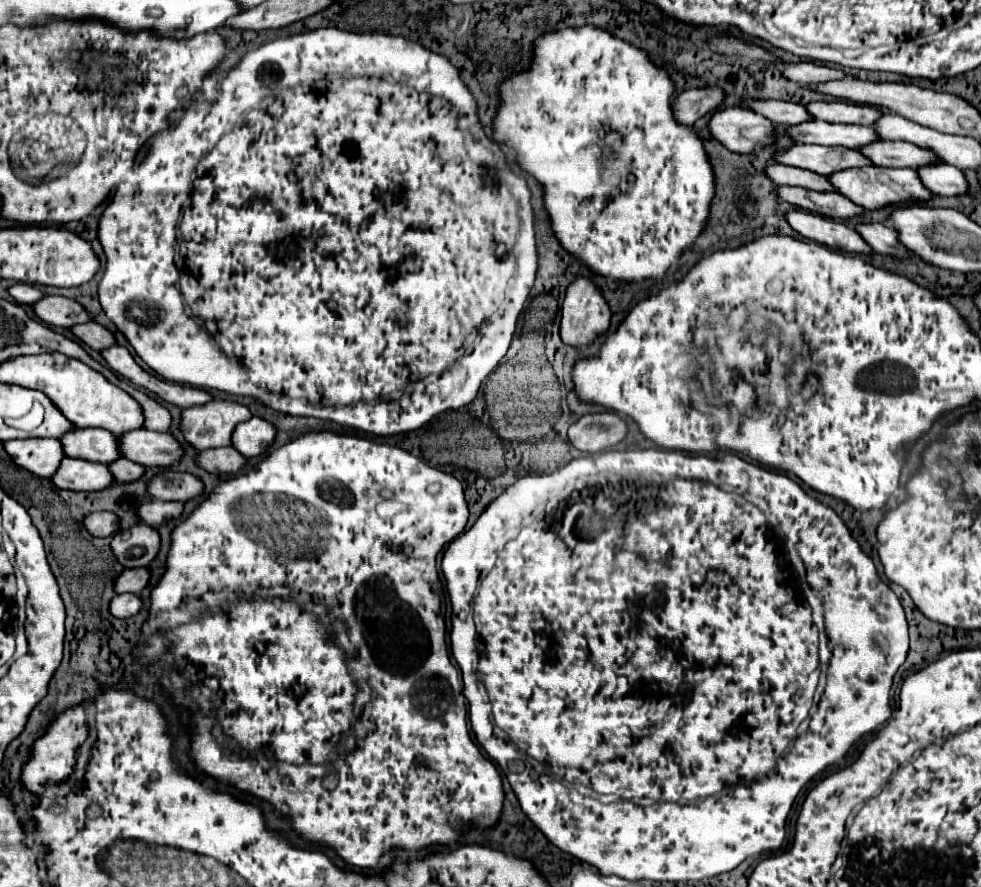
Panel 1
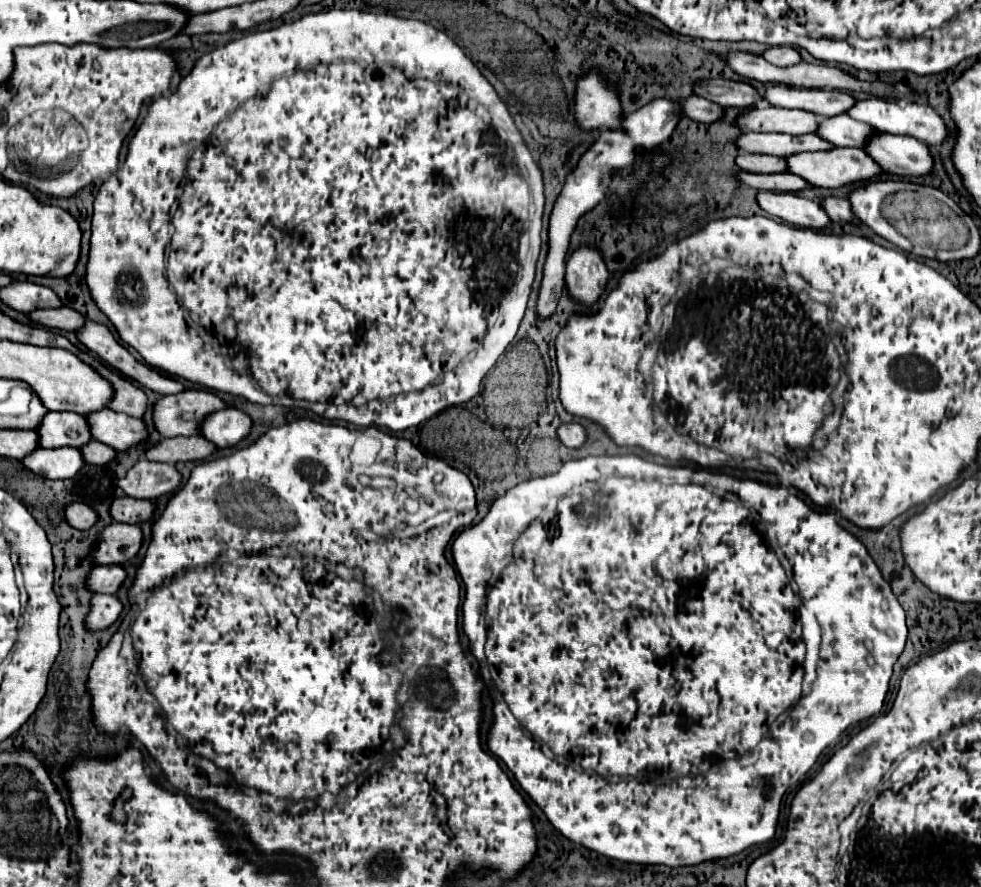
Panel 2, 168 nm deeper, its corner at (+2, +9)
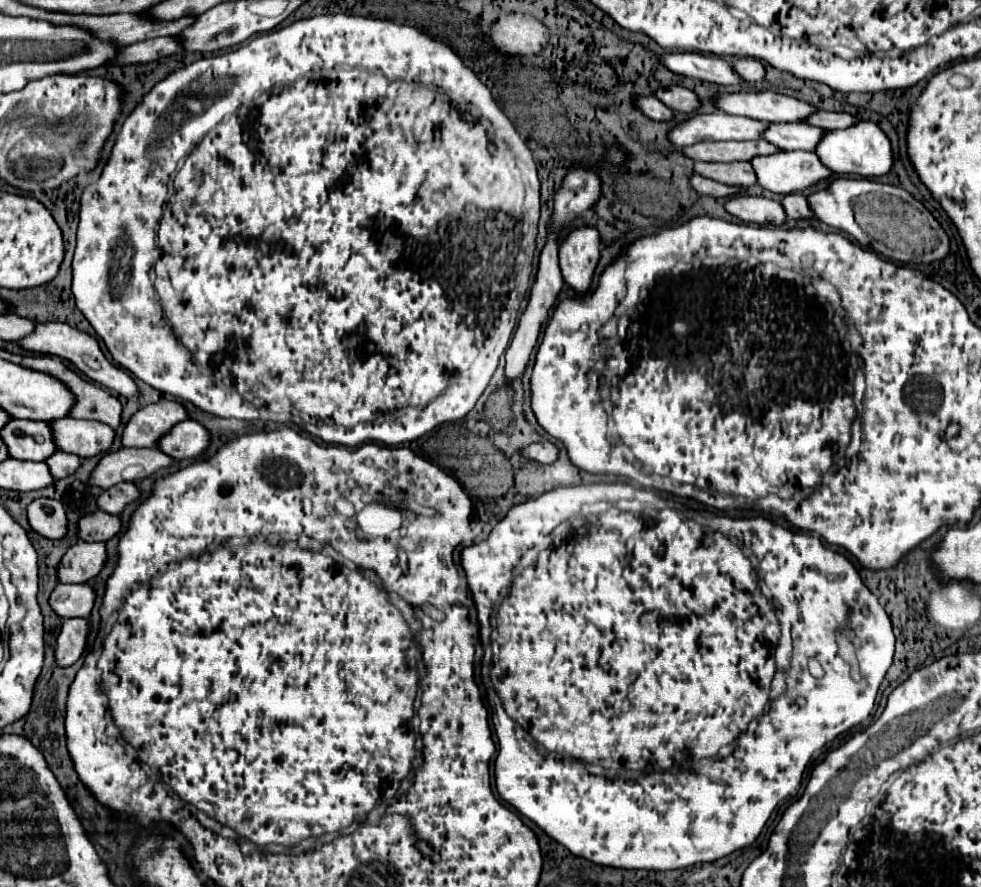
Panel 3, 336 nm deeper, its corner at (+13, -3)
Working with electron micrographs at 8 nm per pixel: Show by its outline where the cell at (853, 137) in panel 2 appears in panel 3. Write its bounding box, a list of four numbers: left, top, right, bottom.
[762,123,822,151]

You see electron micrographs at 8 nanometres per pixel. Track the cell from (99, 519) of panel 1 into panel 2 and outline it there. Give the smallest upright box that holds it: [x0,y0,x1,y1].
[65,503,99,531]

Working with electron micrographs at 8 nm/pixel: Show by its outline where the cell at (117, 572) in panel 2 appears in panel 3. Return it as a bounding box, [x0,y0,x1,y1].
[50,583,94,619]

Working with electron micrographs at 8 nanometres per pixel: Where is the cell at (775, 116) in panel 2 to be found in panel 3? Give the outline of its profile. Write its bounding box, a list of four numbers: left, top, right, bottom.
[670,113,766,147]

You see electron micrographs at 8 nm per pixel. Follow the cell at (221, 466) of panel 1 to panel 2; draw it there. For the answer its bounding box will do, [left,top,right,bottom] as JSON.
[147,435,217,463]

